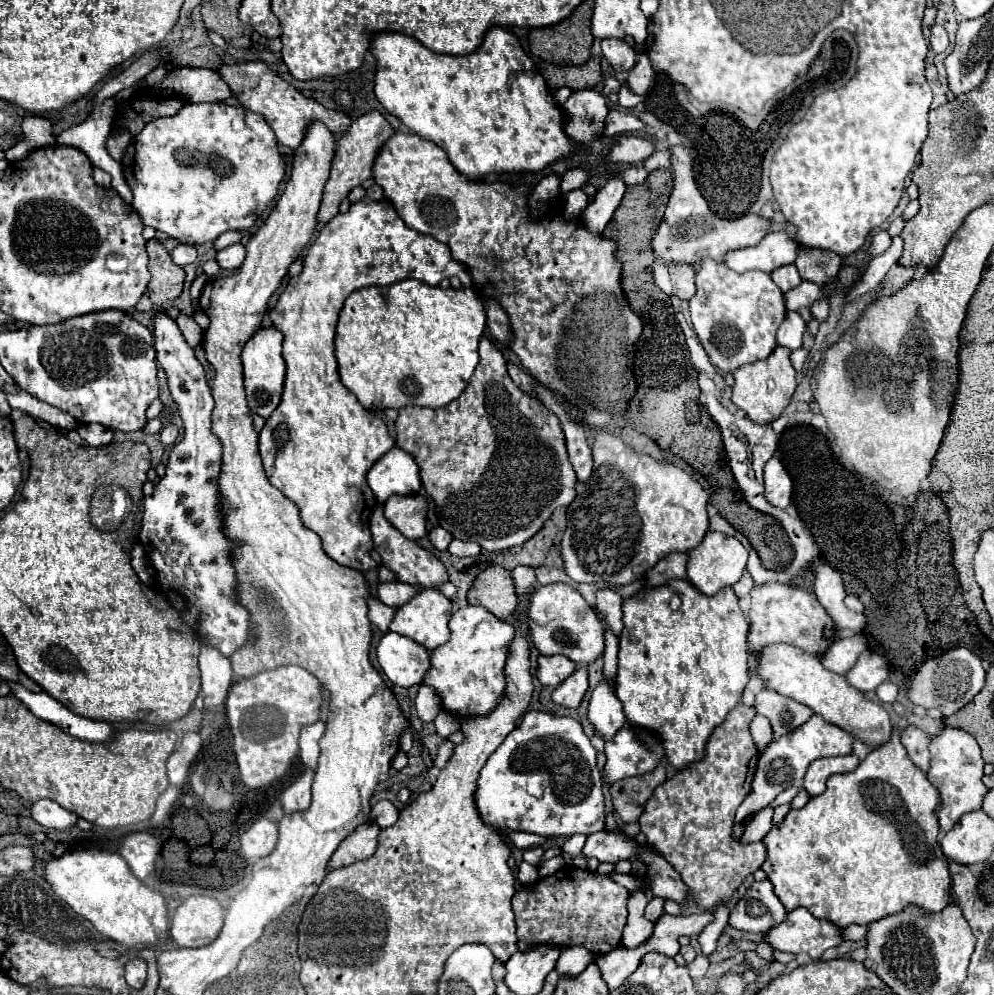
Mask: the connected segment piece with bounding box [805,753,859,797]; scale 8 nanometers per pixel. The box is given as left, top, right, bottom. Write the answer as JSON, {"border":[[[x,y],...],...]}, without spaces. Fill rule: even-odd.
{"border":[[[849,753],[843,757],[825,757],[825,759],[817,759],[809,765],[807,775],[805,775],[805,789],[809,791],[811,797],[821,795],[825,791],[825,783],[831,775],[835,773],[849,773],[855,771],[859,765],[857,755]]]}

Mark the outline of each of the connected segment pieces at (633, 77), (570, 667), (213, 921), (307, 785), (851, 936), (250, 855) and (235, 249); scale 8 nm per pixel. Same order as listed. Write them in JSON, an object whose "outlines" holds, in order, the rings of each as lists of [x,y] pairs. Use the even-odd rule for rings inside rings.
{"outlines":[[[[645,53],[639,55],[635,67],[629,71],[627,83],[639,95],[645,95],[653,87],[653,83],[655,83],[655,71],[653,71],[651,61],[649,61],[649,57]]],[[[539,655],[537,661],[537,679],[543,685],[551,685],[557,687],[561,685],[573,671],[577,669],[577,665],[569,659],[565,659],[563,655]]],[[[205,895],[187,897],[171,919],[171,939],[179,947],[203,947],[211,943],[223,927],[223,907]]],[[[303,767],[303,771],[295,777],[295,781],[283,789],[281,803],[285,813],[303,811],[311,803],[311,783],[313,783],[315,771],[309,767]]],[[[857,925],[857,927],[849,927],[849,929],[841,929],[843,931],[843,939],[847,941],[859,941],[867,935],[866,925]]],[[[261,817],[245,833],[241,833],[239,843],[245,859],[261,859],[269,855],[277,843],[277,825]]],[[[241,243],[233,245],[233,247],[227,247],[227,249],[217,253],[217,263],[223,269],[239,269],[243,259],[245,259],[245,247]]]]}

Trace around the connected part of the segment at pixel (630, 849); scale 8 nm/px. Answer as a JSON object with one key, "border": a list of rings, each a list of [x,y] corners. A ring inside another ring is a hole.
{"border":[[[603,831],[603,833],[589,835],[583,851],[587,857],[595,857],[605,863],[619,863],[623,859],[633,859],[637,853],[637,845],[635,841],[623,835],[613,835]]]}

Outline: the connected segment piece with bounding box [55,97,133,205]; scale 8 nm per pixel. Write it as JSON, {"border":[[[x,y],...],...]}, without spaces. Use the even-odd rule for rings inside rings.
{"border":[[[114,97],[105,99],[105,101],[101,101],[101,103],[93,103],[93,105],[91,105],[91,111],[89,111],[89,117],[87,117],[83,123],[73,125],[71,129],[67,129],[67,131],[55,135],[55,141],[57,141],[59,145],[71,145],[71,147],[77,147],[79,151],[83,151],[83,153],[91,159],[91,163],[93,163],[95,167],[107,171],[107,173],[113,177],[111,187],[125,199],[125,203],[131,205],[131,203],[133,203],[133,193],[131,193],[129,185],[125,183],[125,177],[123,177],[123,171],[121,171],[121,163],[117,163],[115,159],[111,159],[109,153],[105,151],[105,139],[109,137],[109,131],[112,131],[115,121],[114,118],[116,118],[116,116],[117,104]]]}

